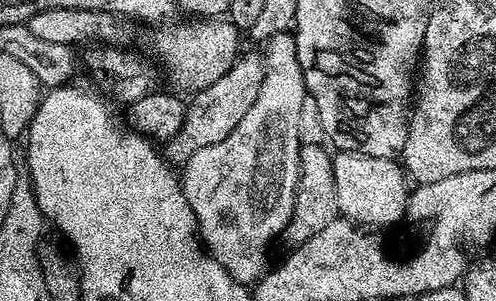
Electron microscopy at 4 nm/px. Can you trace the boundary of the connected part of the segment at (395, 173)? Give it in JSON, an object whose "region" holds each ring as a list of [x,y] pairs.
{"region":[[[339,152],[332,157],[333,180],[337,184],[337,208],[348,222],[360,228],[395,226],[404,221],[409,193],[408,175],[395,158]]]}

